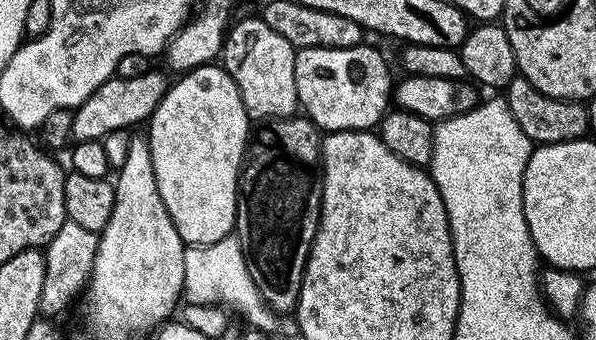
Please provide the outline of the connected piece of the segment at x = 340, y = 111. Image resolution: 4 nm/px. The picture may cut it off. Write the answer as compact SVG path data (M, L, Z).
M368 43L346 49L298 49L295 91L298 106L318 130L341 135L337 133L344 129L374 128L391 105L389 65Z

